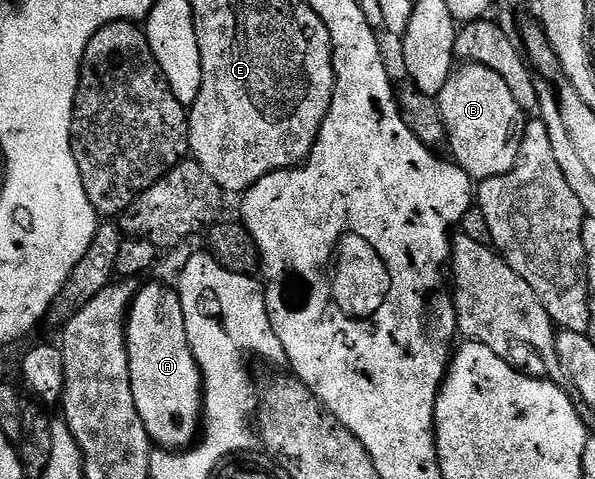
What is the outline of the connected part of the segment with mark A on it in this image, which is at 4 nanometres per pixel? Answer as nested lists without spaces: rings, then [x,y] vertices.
[[[157,284],[142,287],[133,298],[127,313],[125,341],[129,347],[131,390],[135,394],[135,410],[147,426],[147,434],[154,445],[165,450],[185,450],[198,439],[203,424],[203,381],[201,367],[195,362],[195,354],[187,342],[187,326],[183,318],[181,297],[169,288]]]

